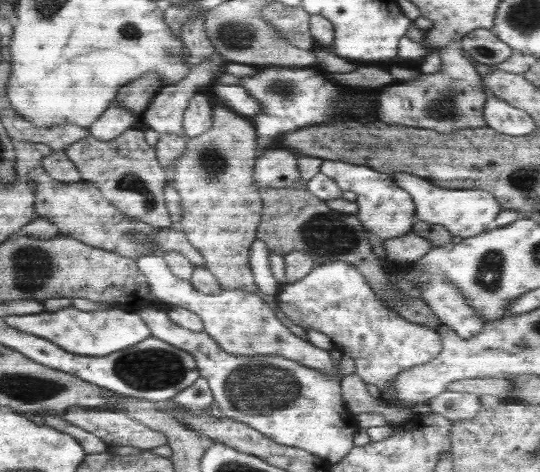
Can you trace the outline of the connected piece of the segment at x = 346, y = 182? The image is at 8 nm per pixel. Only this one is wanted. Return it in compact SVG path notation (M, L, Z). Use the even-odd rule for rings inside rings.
M323 160L319 172L327 175L330 179L334 179L342 191L356 193L357 200L355 202L358 203L356 215L363 227L375 239L382 241L411 233L416 213L412 196L406 190L398 187L391 175L380 173L364 164L340 160Z

